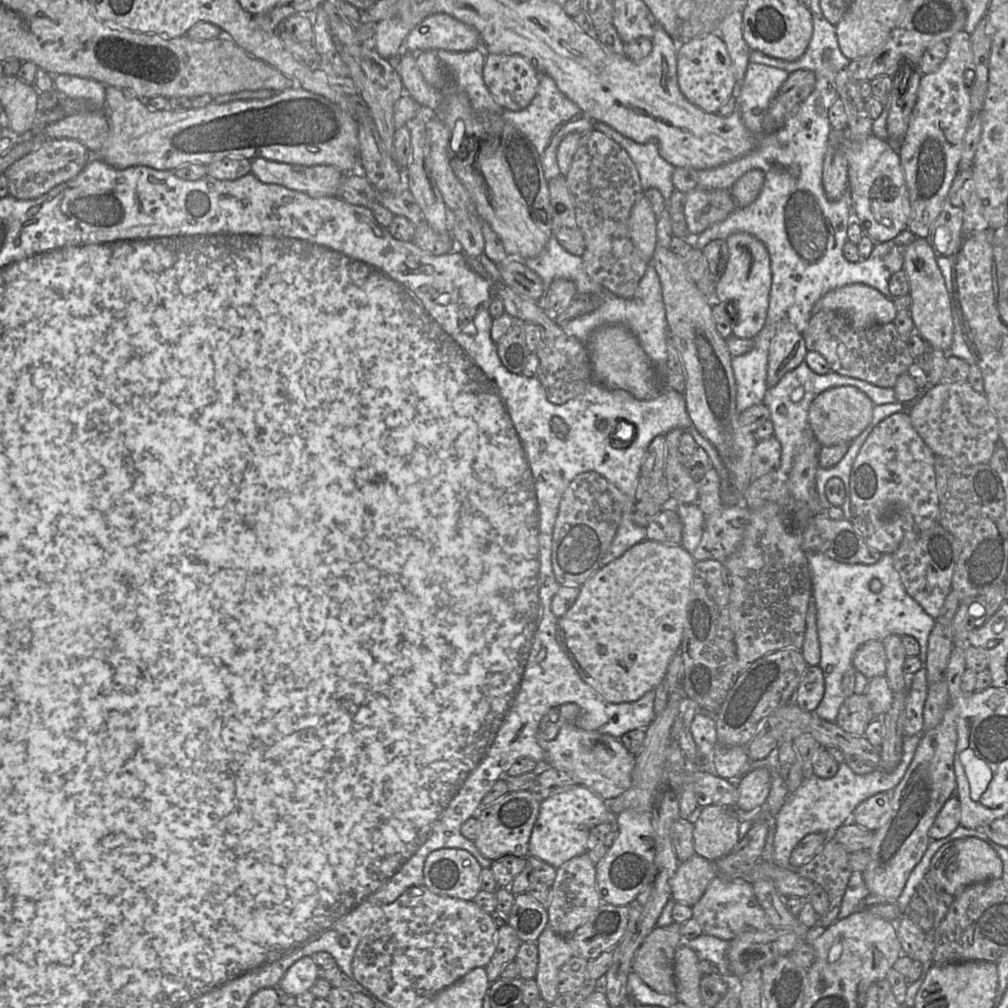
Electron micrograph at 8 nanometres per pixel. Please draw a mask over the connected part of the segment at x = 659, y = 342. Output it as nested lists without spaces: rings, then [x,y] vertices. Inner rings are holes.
[[[649,262],[632,298],[605,298],[603,304],[596,310],[579,316],[560,327],[586,344],[597,328],[608,324],[625,326],[639,340],[645,353],[656,366],[663,367],[666,365],[668,360],[666,340],[669,334],[669,326],[666,318],[662,286],[651,262]]]

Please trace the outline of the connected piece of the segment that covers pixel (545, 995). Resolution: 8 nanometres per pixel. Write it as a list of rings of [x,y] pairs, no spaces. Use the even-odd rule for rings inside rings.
[[[549,926],[542,931],[537,940],[538,970],[535,977],[540,991],[540,998],[549,1005],[558,993],[558,974],[561,967],[573,957],[569,937],[555,933]]]

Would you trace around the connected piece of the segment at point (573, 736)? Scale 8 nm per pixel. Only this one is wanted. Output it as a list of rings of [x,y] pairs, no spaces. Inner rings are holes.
[[[574,722],[564,723],[557,736],[551,740],[543,740],[538,736],[539,745],[546,753],[546,765],[565,771],[576,784],[583,785],[605,801],[616,798],[630,788],[632,784],[632,771],[636,756],[630,753],[621,743],[620,739],[609,734],[597,731],[586,731],[578,728]]]

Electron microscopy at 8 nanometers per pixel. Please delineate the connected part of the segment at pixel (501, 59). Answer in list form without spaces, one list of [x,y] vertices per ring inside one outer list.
[[[486,54],[483,79],[503,109],[521,111],[528,107],[537,94],[539,75],[520,55]]]

